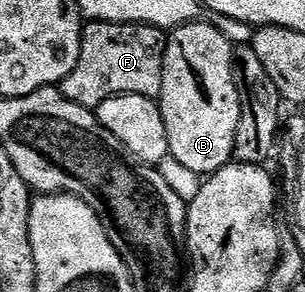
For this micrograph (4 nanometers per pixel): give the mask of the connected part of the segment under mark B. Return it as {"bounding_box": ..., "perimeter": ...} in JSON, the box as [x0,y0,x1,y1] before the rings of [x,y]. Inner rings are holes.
{"bounding_box":[160,20,242,176],"perimeter":[[[199,20],[173,27],[166,40],[164,56],[164,80],[160,105],[164,116],[164,126],[168,128],[170,157],[180,160],[199,176],[215,174],[220,168],[229,166],[234,158],[236,132],[242,116],[242,94],[238,90],[234,52],[236,46],[216,28],[213,21]]]}

